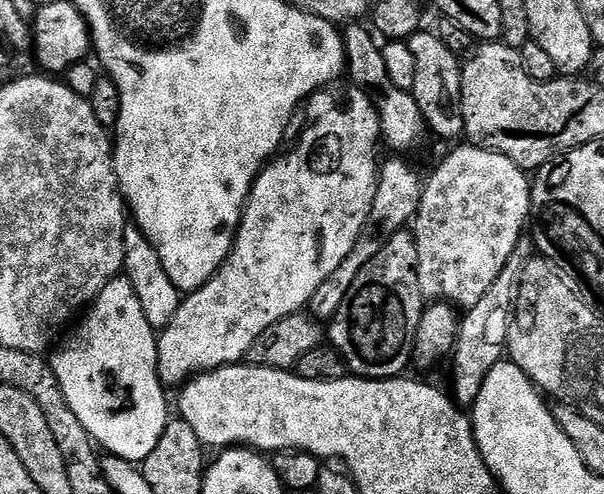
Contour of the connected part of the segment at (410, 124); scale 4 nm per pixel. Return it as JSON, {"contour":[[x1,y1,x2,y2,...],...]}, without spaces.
{"contour":[[353,21,343,28,344,61,346,75,351,86,359,91,366,91,372,97,372,103,376,106,378,121,380,122,380,138,383,146,389,147,392,153,408,153,412,151,426,136,426,124,422,117,422,109,418,109,418,101,414,101,412,92,403,91,390,81,386,70,386,60,380,52,381,44,377,36,360,21]]}

